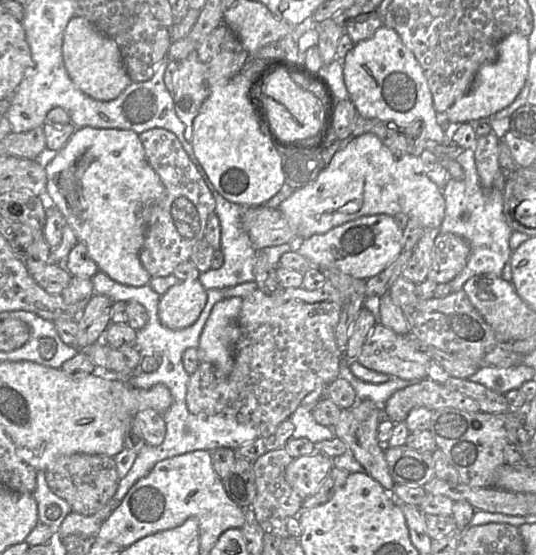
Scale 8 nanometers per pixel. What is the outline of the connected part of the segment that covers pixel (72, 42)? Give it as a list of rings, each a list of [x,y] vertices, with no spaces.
[[[75,16],[68,22],[63,35],[62,54],[71,80],[95,100],[113,100],[132,83],[116,42],[83,16]]]

